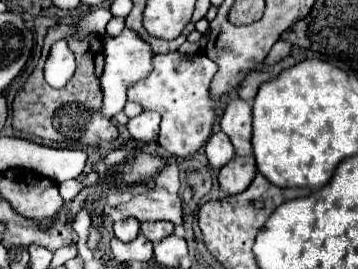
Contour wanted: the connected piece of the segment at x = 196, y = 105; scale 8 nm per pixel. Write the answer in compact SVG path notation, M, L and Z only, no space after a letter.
M174 51L166 55L154 55L152 67L154 69L146 79L128 87L128 101L140 103L146 111L160 113L162 131L158 145L162 145L170 155L188 157L196 153L212 133L218 103L210 99L208 89L216 73L216 65L204 53L182 55L180 51Z

